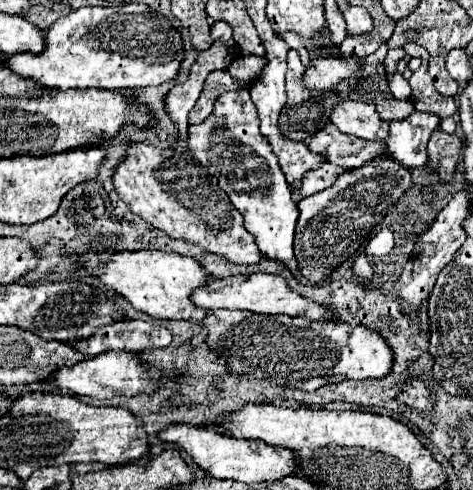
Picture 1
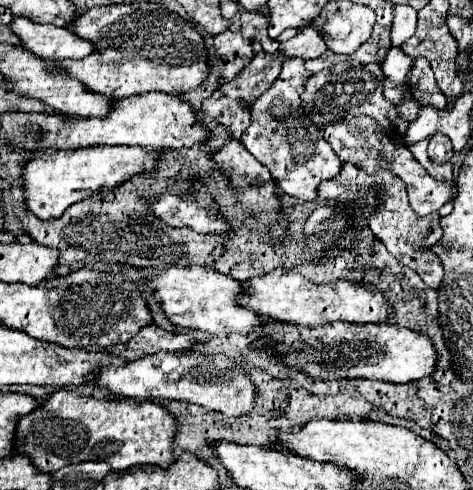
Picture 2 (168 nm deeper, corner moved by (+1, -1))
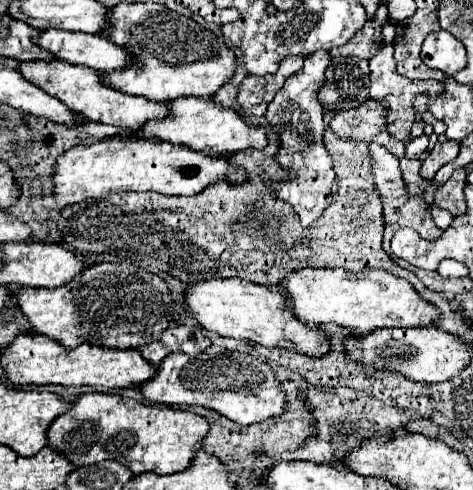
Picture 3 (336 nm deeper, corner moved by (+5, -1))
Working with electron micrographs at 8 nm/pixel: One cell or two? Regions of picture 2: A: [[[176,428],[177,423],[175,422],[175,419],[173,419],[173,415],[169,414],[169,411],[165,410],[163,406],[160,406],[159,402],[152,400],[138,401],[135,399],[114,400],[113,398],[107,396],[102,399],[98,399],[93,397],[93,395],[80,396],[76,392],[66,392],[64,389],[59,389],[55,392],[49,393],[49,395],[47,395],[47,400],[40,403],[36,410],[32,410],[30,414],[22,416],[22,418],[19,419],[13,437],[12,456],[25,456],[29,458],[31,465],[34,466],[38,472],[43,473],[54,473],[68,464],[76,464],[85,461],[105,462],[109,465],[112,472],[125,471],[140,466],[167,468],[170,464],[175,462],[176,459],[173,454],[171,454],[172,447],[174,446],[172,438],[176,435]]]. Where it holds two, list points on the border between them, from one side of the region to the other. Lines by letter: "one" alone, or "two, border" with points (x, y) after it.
A: one

